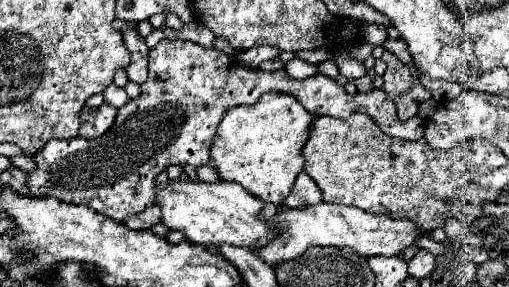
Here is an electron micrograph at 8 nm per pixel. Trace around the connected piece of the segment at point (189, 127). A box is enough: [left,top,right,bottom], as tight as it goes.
[26,42,424,220]

